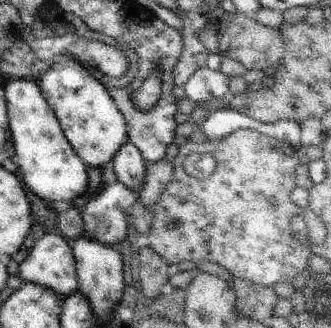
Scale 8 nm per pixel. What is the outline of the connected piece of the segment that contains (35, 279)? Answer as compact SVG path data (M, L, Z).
M54 232L42 236L19 266L18 277L23 283L52 288L65 299L78 291L71 243Z

